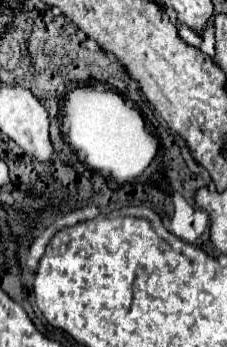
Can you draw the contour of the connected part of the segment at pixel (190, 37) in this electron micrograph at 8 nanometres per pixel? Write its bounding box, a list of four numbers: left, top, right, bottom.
[178,22,200,48]

